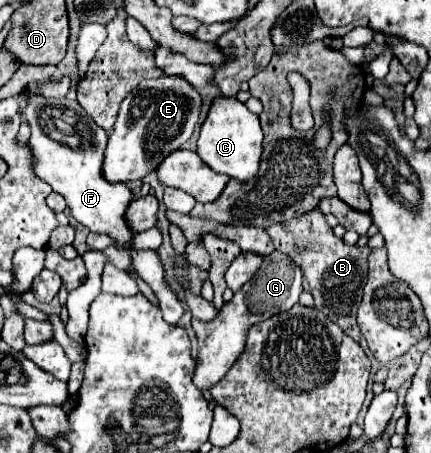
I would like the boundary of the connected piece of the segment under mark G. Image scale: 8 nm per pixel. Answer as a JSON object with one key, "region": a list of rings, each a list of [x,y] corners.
{"region":[[[273,251],[271,255],[263,257],[261,267],[253,275],[251,281],[247,281],[229,303],[223,305],[219,315],[213,321],[199,321],[193,319],[193,331],[197,335],[197,345],[199,345],[199,363],[195,369],[193,383],[197,389],[205,391],[211,385],[215,385],[233,365],[233,361],[243,353],[245,343],[247,343],[247,333],[255,323],[261,323],[281,311],[291,309],[301,295],[301,269],[299,265],[285,253]]]}

